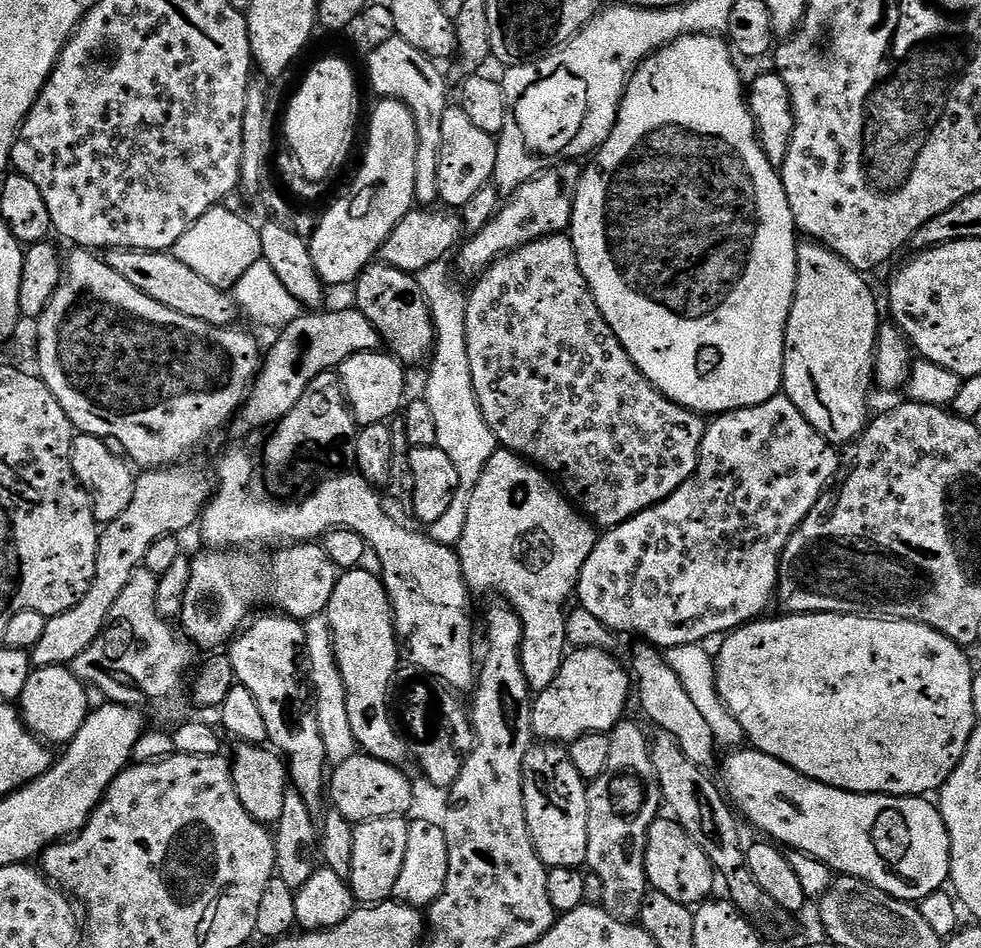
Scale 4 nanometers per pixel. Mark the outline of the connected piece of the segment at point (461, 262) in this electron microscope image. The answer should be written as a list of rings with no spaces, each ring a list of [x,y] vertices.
[[[565,162],[554,168],[547,168],[545,172],[511,193],[501,203],[494,219],[481,232],[463,241],[459,249],[460,257],[456,260],[456,268],[468,279],[468,282],[483,276],[486,269],[507,252],[518,250],[524,244],[541,240],[544,236],[554,236],[569,231],[576,191],[582,175],[581,165],[578,165],[579,163],[576,162]]]

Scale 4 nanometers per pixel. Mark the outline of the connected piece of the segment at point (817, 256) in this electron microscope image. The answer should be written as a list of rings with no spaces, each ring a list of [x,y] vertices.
[[[805,239],[796,245],[796,293],[784,331],[783,395],[798,406],[802,418],[833,446],[847,446],[858,439],[870,423],[868,391],[876,375],[876,338],[882,319],[876,296],[865,277],[834,250],[817,240]]]

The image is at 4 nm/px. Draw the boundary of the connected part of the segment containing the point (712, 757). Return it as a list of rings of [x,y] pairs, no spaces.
[[[647,642],[637,645],[632,652],[630,672],[638,681],[638,696],[640,692],[640,704],[644,707],[645,714],[657,724],[655,727],[659,731],[674,734],[682,754],[686,754],[686,758],[690,758],[694,766],[712,770],[716,764],[716,752],[718,753],[714,730],[710,730],[706,718],[698,710],[698,706],[694,706],[693,699],[686,692],[686,686],[682,686],[678,674],[674,674],[674,670],[668,665],[667,655]]]

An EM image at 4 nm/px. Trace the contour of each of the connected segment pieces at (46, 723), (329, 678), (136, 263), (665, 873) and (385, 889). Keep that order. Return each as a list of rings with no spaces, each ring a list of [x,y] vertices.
[[[59,664],[45,668],[33,667],[30,678],[26,678],[26,690],[22,690],[18,711],[26,727],[49,746],[67,746],[82,729],[90,711],[88,692],[83,680],[79,680],[71,667]]]
[[[327,615],[311,616],[303,621],[308,651],[308,675],[312,682],[312,691],[318,714],[318,730],[322,730],[322,746],[326,746],[326,758],[329,765],[335,766],[346,762],[346,758],[357,755],[354,730],[350,730],[350,714],[346,711],[346,686],[338,670],[334,654],[334,642]]]
[[[113,248],[107,253],[106,262],[110,270],[122,274],[130,286],[138,286],[142,294],[154,298],[154,302],[162,302],[170,310],[178,310],[178,314],[186,314],[186,318],[198,318],[198,322],[210,322],[210,326],[223,328],[237,323],[238,309],[235,299],[225,289],[210,286],[202,274],[194,274],[190,266],[186,266],[175,254],[168,252],[130,252],[122,248]]]
[[[657,818],[650,826],[646,846],[646,874],[649,885],[655,891],[674,898],[674,902],[699,906],[718,888],[718,873],[712,867],[710,858],[706,858],[702,846],[698,846],[698,842],[694,842],[694,838],[690,838],[690,834],[686,834],[686,830],[682,830],[682,826],[675,819],[664,819]]]
[[[387,816],[377,820],[365,820],[354,828],[354,862],[352,863],[352,894],[361,905],[382,904],[393,899],[394,882],[402,874],[402,861],[406,859],[406,838],[409,821],[402,816]]]

